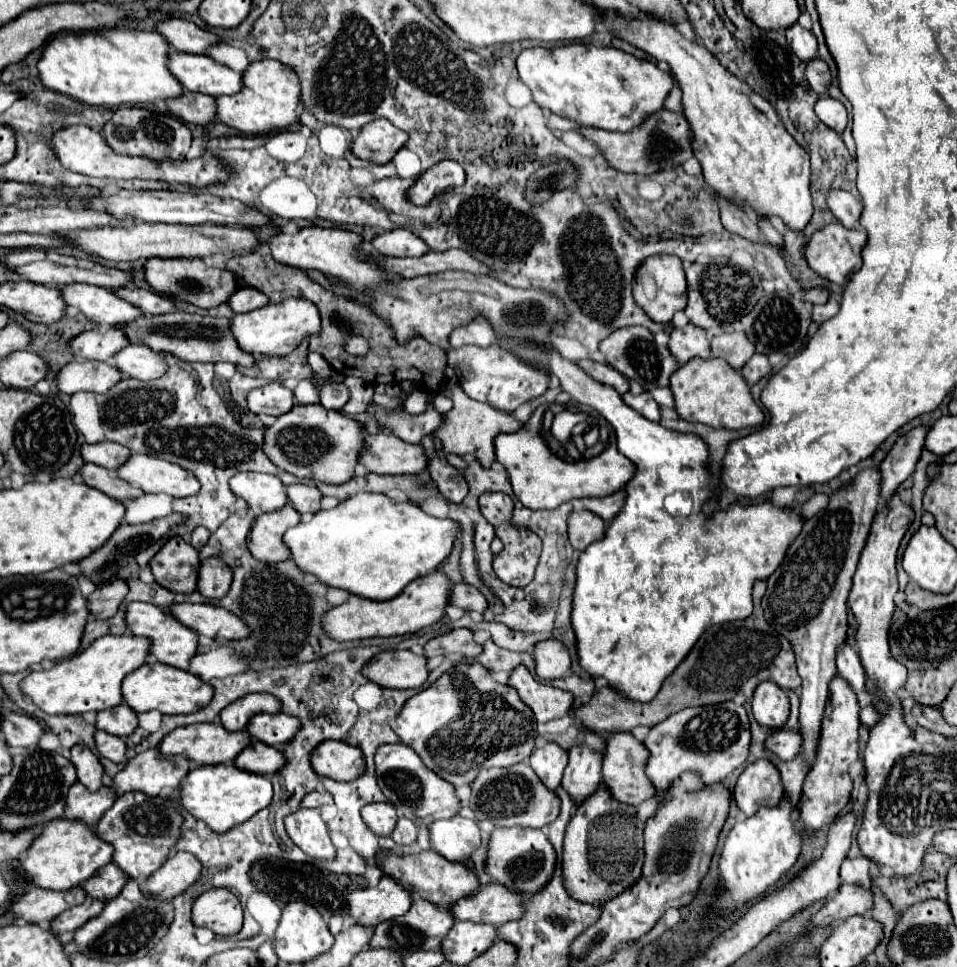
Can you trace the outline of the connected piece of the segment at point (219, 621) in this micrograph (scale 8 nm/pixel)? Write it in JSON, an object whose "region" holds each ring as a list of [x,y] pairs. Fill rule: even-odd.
{"region":[[[171,604],[169,612],[177,616],[179,622],[193,628],[195,632],[209,636],[209,638],[225,638],[225,640],[239,640],[249,636],[247,624],[239,620],[233,612],[227,612],[221,606],[211,604]]]}

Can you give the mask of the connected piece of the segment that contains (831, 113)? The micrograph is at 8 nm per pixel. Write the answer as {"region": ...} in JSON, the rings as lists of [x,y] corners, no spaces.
{"region":[[[831,96],[819,98],[819,102],[815,104],[815,114],[819,116],[819,120],[823,124],[827,124],[829,128],[833,128],[839,134],[847,126],[847,110],[845,110],[845,106],[839,100],[833,100]]]}

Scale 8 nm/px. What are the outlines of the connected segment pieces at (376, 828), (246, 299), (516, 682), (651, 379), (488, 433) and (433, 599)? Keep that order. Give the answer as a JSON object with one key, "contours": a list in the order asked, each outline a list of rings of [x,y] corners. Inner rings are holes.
{"contours":[[[[389,802],[367,804],[361,810],[361,816],[377,836],[389,836],[397,824],[397,812]]],[[[243,286],[243,288],[239,288],[231,298],[229,298],[229,306],[237,312],[237,314],[241,314],[241,312],[251,312],[251,310],[255,310],[255,308],[261,308],[261,306],[265,306],[269,300],[267,300],[267,296],[263,294],[263,292],[259,292],[257,288],[253,288],[253,286]]],[[[517,666],[507,684],[519,692],[521,700],[535,712],[539,722],[561,718],[571,710],[571,692],[537,682],[527,666]]],[[[627,326],[611,332],[601,344],[599,350],[607,356],[609,364],[619,370],[625,378],[639,382],[645,390],[655,390],[659,386],[669,386],[671,374],[679,368],[677,360],[671,356],[667,346],[657,346],[653,334],[643,326]]],[[[455,382],[443,384],[439,392],[453,400],[453,410],[445,414],[445,424],[435,432],[435,436],[443,442],[443,448],[447,452],[453,452],[459,456],[465,456],[471,452],[473,456],[477,456],[481,460],[481,464],[485,468],[489,468],[491,462],[495,460],[495,448],[493,448],[495,436],[501,432],[509,432],[509,434],[517,432],[523,424],[519,420],[515,420],[511,414],[499,412],[499,408],[491,408],[491,404],[479,404],[477,400],[471,400]],[[459,428],[465,428],[465,430],[459,430]]],[[[431,572],[419,580],[413,580],[399,596],[391,600],[363,600],[363,596],[349,596],[349,600],[341,606],[331,608],[323,616],[325,632],[343,642],[343,640],[359,640],[371,636],[403,636],[419,632],[421,628],[433,626],[445,616],[445,608],[449,606],[451,580],[445,572]]]]}

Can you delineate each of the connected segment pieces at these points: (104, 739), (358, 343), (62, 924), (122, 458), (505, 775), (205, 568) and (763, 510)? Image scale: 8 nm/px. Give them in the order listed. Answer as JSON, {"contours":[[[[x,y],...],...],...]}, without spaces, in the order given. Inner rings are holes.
{"contours":[[[[97,732],[95,734],[95,742],[97,742],[97,750],[101,756],[109,758],[111,762],[123,764],[125,762],[125,754],[127,754],[127,742],[119,736],[111,736],[107,732]]],[[[353,336],[347,340],[345,344],[345,350],[349,354],[355,354],[355,356],[365,356],[369,352],[369,344],[365,342],[365,338],[359,338],[359,336]]],[[[87,898],[83,904],[63,912],[61,916],[57,916],[53,922],[51,922],[51,930],[55,934],[63,934],[67,930],[77,930],[81,928],[87,920],[91,920],[93,916],[97,916],[101,910],[103,910],[105,902],[103,900],[91,900]]],[[[99,442],[99,444],[83,444],[81,456],[85,462],[103,466],[107,470],[117,470],[131,458],[131,450],[117,442]]],[[[525,762],[513,764],[511,768],[489,768],[489,770],[481,770],[479,776],[475,778],[475,782],[471,784],[473,792],[471,792],[471,800],[469,800],[469,808],[475,812],[477,820],[491,820],[495,826],[525,826],[525,828],[543,828],[547,824],[551,824],[561,810],[561,800],[555,794],[555,790],[547,788],[533,772],[533,768]]],[[[211,556],[201,562],[197,590],[207,598],[221,598],[229,590],[231,580],[233,580],[231,568],[227,568],[227,564],[219,560],[219,556]]],[[[475,318],[471,324],[457,328],[451,334],[453,348],[465,344],[489,346],[495,342],[509,346],[529,364],[545,368],[549,374],[555,374],[561,382],[561,388],[573,400],[595,408],[603,418],[607,418],[615,428],[619,452],[637,466],[635,478],[625,488],[627,504],[623,512],[619,512],[617,518],[607,524],[605,538],[593,542],[579,558],[571,620],[577,634],[581,668],[593,678],[607,678],[609,686],[613,686],[627,698],[649,702],[659,692],[663,680],[685,660],[687,652],[691,652],[693,644],[699,640],[699,636],[703,636],[703,632],[707,632],[707,628],[751,616],[751,588],[755,580],[767,580],[767,576],[771,576],[771,572],[775,572],[775,568],[779,568],[779,564],[783,562],[791,540],[795,540],[795,536],[805,524],[801,508],[775,506],[771,500],[765,500],[761,504],[735,502],[727,508],[717,508],[715,512],[705,514],[703,506],[713,500],[713,496],[719,498],[720,489],[707,468],[709,448],[701,436],[687,432],[671,432],[657,422],[649,422],[639,412],[623,404],[621,394],[615,392],[615,388],[593,380],[577,364],[561,358],[557,350],[543,350],[525,342],[497,338],[493,328],[483,318]],[[675,490],[685,490],[693,498],[693,512],[685,518],[669,516],[663,508],[663,498]]]]}

